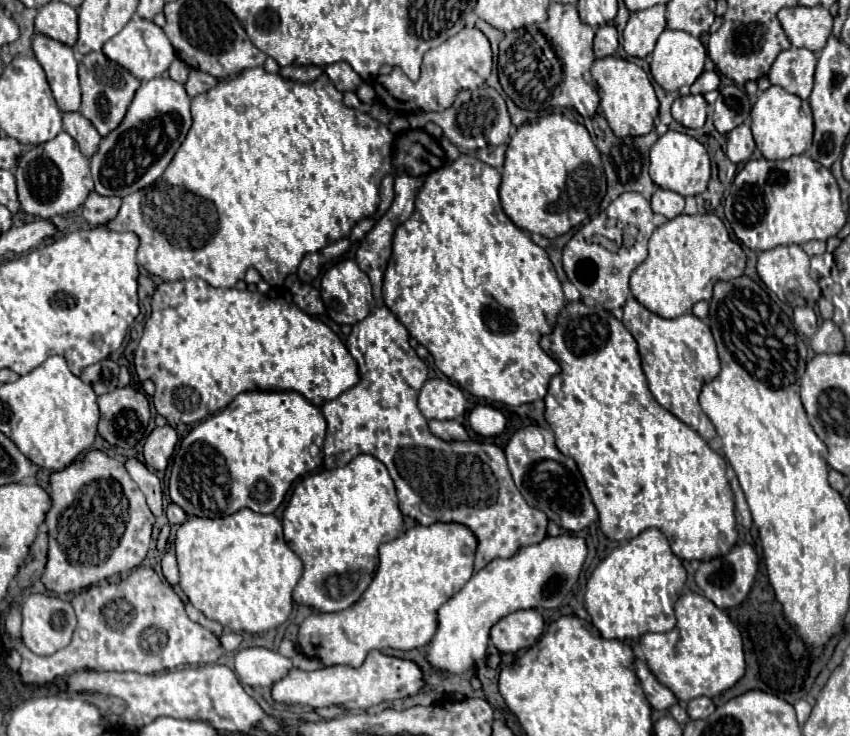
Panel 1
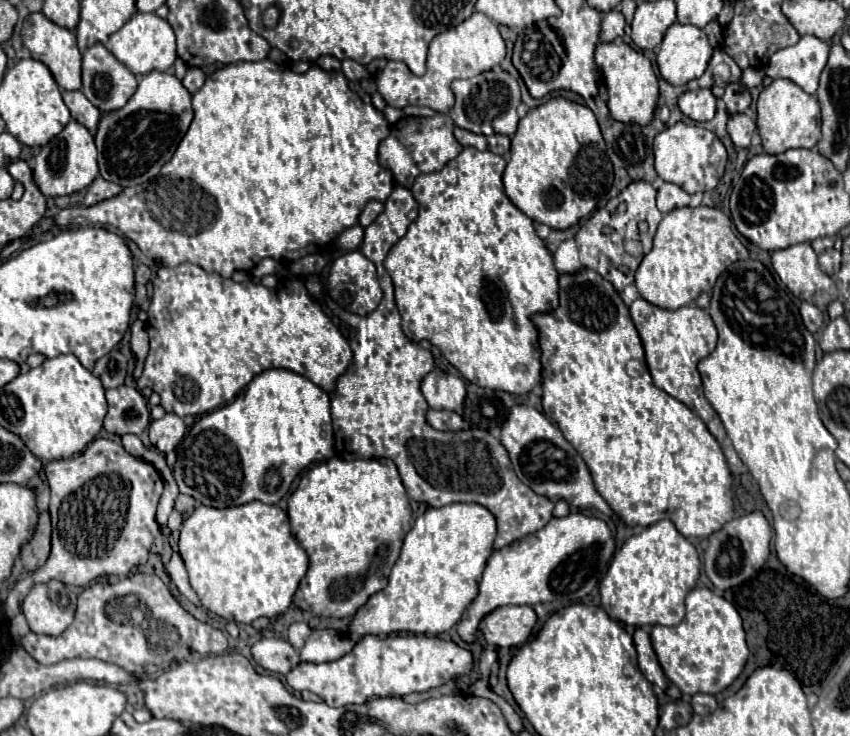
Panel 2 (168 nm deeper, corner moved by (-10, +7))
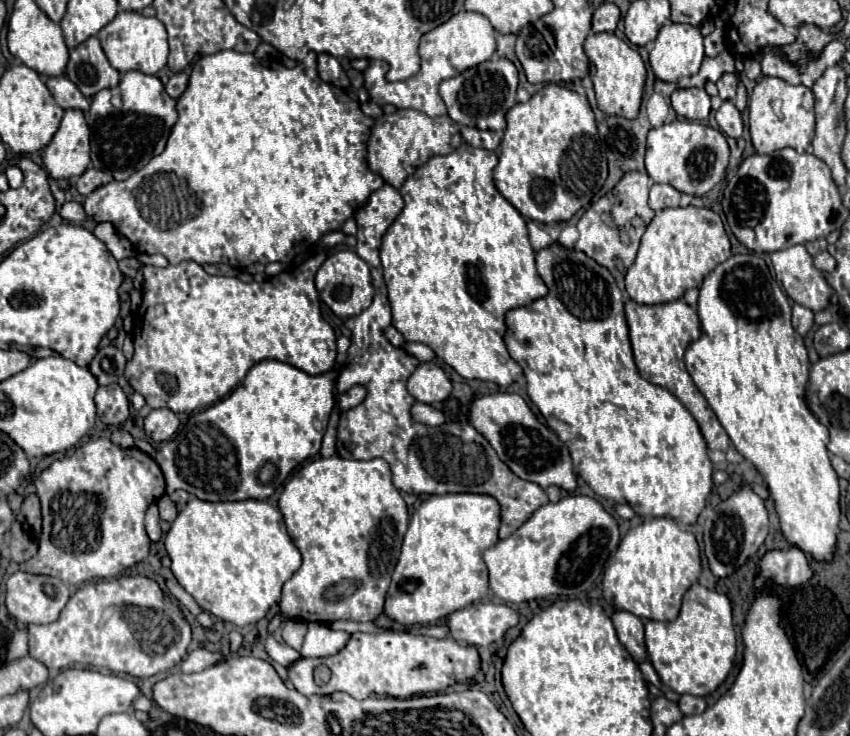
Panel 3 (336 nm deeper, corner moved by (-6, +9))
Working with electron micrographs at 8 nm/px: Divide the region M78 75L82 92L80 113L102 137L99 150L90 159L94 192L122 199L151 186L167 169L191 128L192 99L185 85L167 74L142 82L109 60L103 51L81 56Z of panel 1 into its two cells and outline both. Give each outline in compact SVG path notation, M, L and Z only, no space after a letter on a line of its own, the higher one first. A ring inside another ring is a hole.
M103 51L81 56L78 61L78 75L82 92L80 113L91 121L91 125L95 126L101 137L108 136L119 123L123 122L142 81L117 62L109 60Z
M167 74L142 82L123 122L102 137L99 150L90 159L94 192L101 196L124 198L151 186L167 169L192 125L191 97L185 85Z

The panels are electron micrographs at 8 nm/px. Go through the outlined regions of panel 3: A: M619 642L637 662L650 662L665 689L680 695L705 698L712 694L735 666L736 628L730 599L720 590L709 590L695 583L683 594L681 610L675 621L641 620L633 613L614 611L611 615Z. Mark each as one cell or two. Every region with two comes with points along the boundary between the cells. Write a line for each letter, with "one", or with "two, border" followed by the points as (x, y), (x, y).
A: two, border (645, 621), (643, 623), (643, 634), (648, 661)

